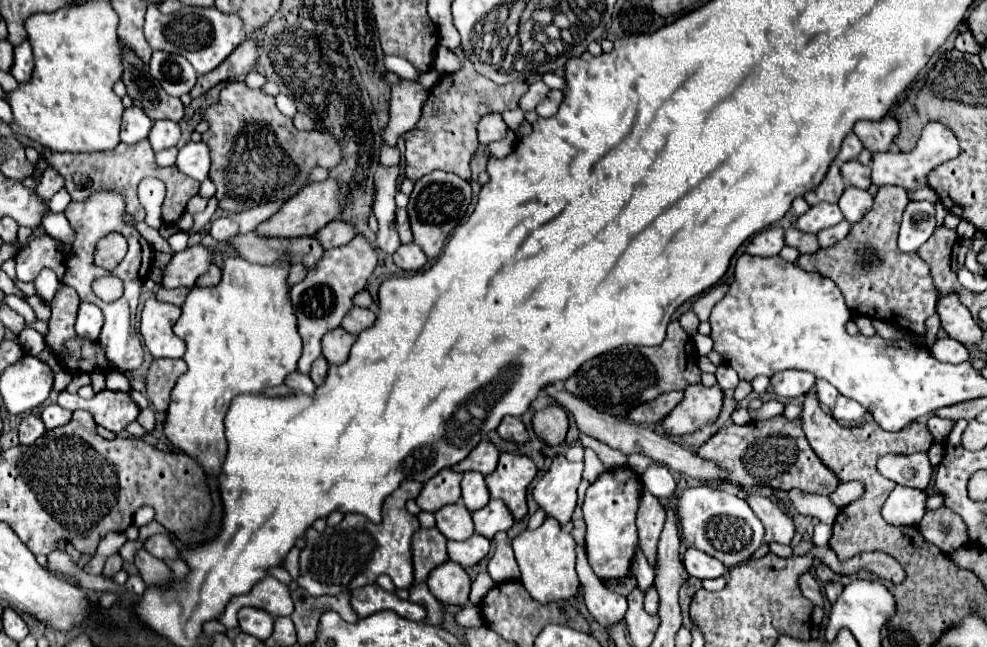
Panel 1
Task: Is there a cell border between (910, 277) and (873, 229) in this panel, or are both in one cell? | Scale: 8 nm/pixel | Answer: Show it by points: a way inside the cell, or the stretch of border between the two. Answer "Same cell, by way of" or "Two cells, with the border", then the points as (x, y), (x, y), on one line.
Same cell, by way of (885, 254)

